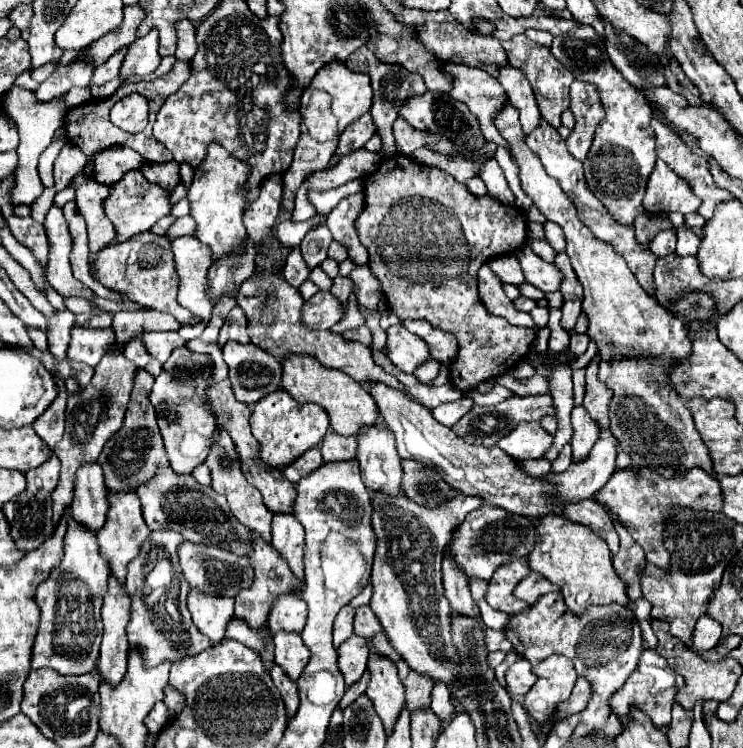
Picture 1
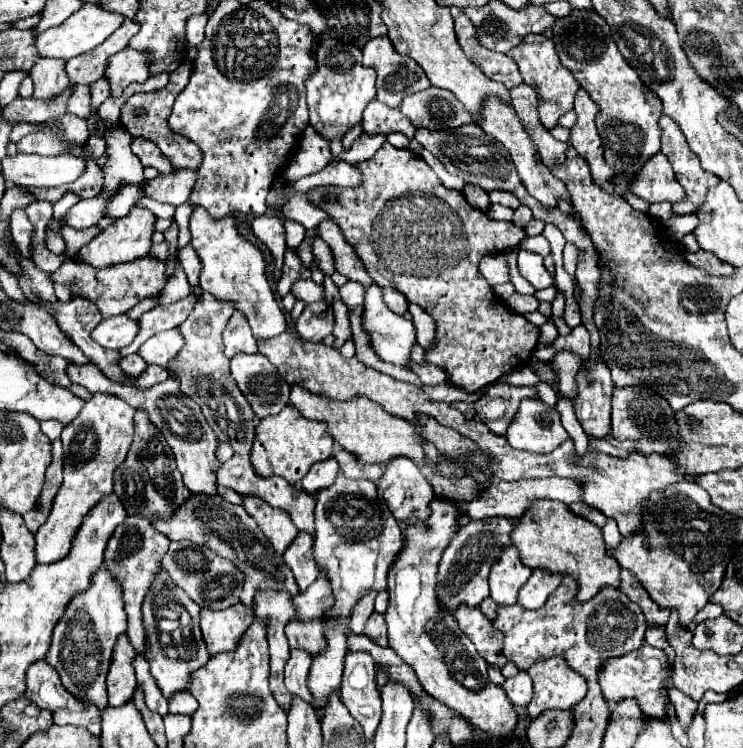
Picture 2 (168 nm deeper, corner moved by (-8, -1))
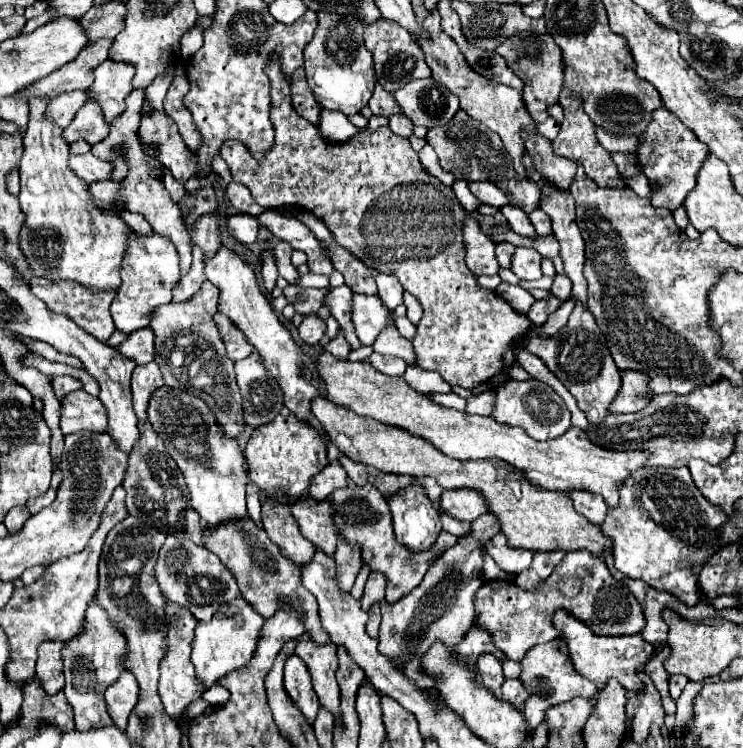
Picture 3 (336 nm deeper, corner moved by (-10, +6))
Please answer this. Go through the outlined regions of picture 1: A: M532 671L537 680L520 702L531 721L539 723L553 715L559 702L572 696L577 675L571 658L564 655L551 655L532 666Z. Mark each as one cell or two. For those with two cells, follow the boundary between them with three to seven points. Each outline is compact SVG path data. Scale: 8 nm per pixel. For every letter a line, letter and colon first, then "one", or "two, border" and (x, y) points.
A: one

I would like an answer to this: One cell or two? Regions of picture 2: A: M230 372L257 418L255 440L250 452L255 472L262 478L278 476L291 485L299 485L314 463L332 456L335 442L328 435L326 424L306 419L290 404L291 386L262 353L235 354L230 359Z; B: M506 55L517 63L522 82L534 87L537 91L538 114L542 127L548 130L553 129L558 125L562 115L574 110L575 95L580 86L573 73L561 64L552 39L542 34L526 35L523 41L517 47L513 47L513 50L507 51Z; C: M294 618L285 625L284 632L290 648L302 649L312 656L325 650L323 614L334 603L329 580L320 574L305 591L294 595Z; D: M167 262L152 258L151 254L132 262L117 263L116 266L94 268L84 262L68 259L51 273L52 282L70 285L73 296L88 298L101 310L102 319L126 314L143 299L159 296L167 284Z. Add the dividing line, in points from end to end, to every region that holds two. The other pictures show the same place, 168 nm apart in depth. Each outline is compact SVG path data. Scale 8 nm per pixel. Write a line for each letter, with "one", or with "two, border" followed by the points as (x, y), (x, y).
A: two, border (289, 404), (277, 414), (269, 414), (266, 417), (257, 419)
B: one
C: two, border (294, 617), (306, 621), (310, 618), (321, 618)
D: one

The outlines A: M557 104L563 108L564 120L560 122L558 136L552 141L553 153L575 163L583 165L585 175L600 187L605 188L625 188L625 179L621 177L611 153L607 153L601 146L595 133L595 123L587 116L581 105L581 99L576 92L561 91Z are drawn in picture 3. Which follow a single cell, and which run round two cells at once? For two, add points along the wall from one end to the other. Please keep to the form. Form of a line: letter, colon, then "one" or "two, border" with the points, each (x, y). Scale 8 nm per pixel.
A: one

